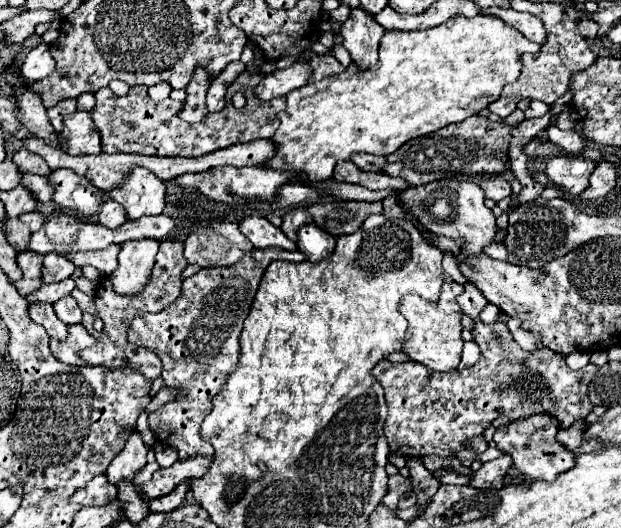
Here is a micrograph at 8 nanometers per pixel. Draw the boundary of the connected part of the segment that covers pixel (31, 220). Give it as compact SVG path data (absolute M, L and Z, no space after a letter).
M30 212L30 214L24 214L24 216L20 216L20 220L30 228L30 232L36 232L36 230L40 230L42 228L42 224L44 224L44 216L40 214L40 212Z

